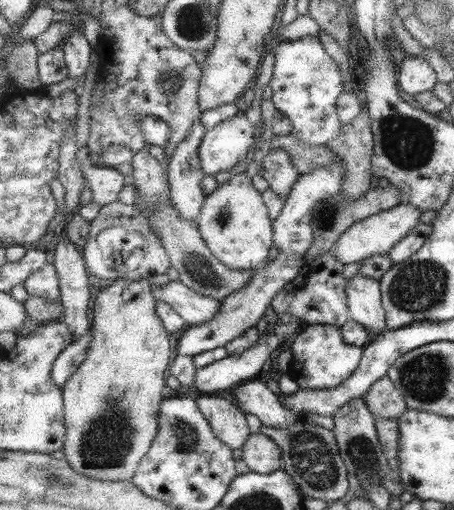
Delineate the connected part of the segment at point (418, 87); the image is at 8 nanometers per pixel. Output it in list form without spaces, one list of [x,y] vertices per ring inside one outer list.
[[[405,56],[400,63],[398,84],[411,96],[433,90],[437,85],[438,75],[433,66],[423,56]]]

